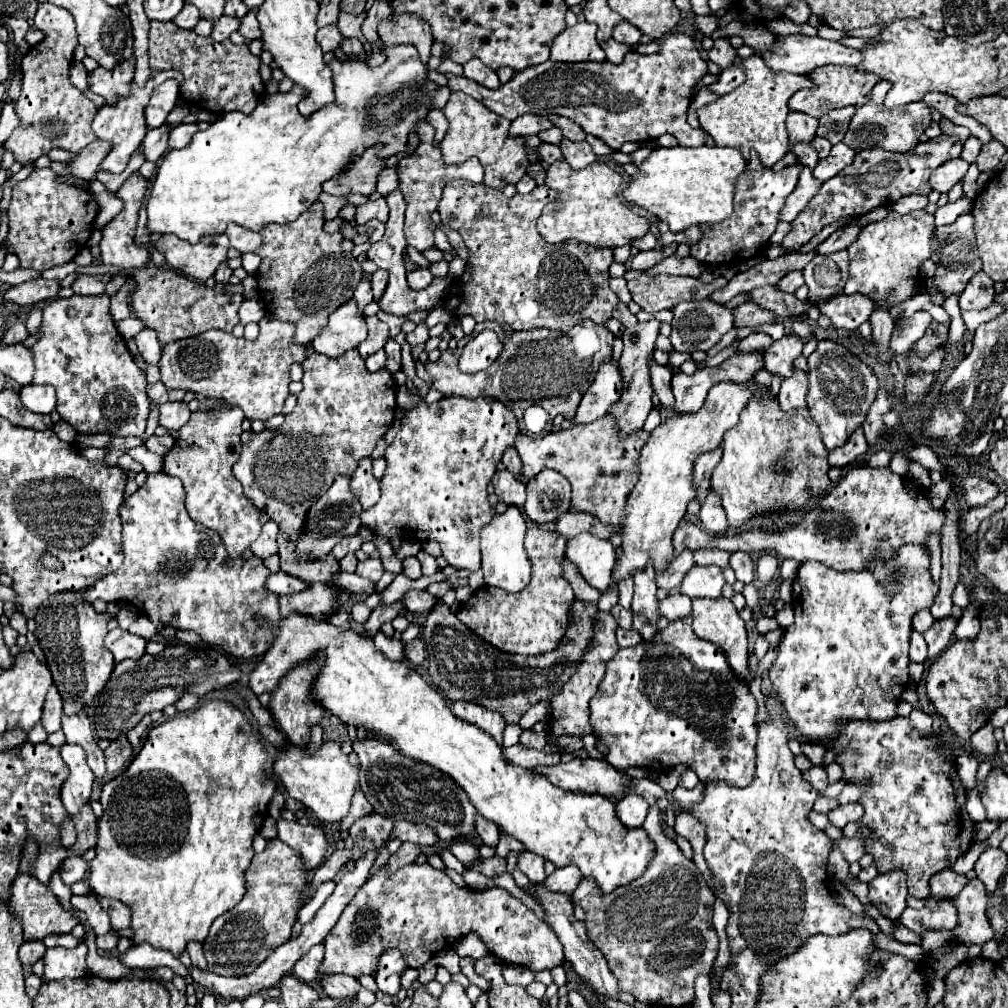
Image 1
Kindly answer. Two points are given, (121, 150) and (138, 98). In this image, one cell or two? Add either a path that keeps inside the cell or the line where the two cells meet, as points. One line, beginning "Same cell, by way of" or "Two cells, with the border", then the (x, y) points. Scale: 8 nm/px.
Same cell, by way of (131, 140)

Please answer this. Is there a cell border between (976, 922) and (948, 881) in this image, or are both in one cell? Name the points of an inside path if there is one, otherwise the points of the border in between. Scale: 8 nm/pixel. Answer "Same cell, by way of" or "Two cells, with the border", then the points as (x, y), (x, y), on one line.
Two cells, with the border (931, 896), (941, 896), (941, 894), (944, 894), (945, 896), (954, 896), (955, 894), (958, 894), (968, 884), (969, 881)

